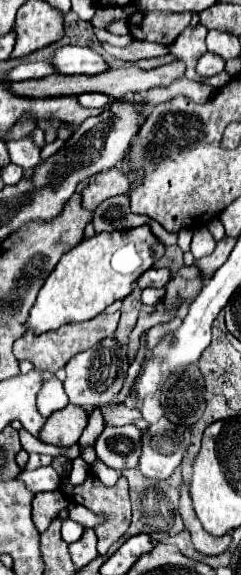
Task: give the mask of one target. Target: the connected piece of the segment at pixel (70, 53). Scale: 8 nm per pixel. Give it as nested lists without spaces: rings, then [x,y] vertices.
[[[76,45],[58,47],[48,61],[62,75],[78,75],[78,73],[96,75],[108,69],[106,61],[96,51],[92,51],[90,47],[76,47]]]

